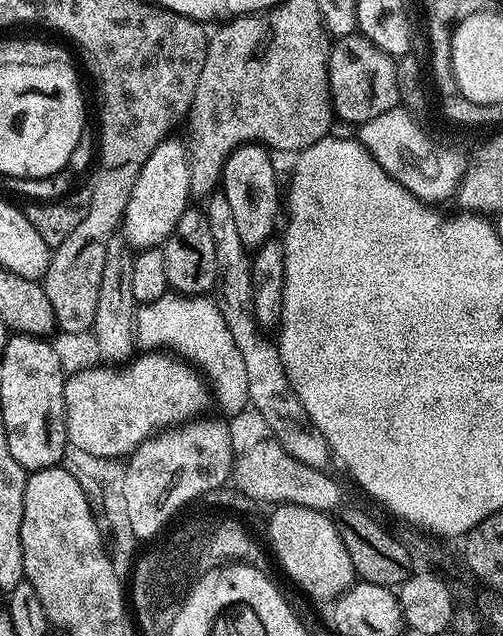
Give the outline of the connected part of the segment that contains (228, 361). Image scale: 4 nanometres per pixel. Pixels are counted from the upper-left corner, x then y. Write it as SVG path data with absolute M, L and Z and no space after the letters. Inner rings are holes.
M169 291L163 297L141 304L136 310L136 344L144 351L167 351L188 363L199 371L210 390L211 396L220 403L220 409L228 413L232 409L232 397L245 392L246 363L242 363L242 351L238 351L238 343L234 343L234 335L226 327L226 319L222 319L219 304L208 295L181 295Z

